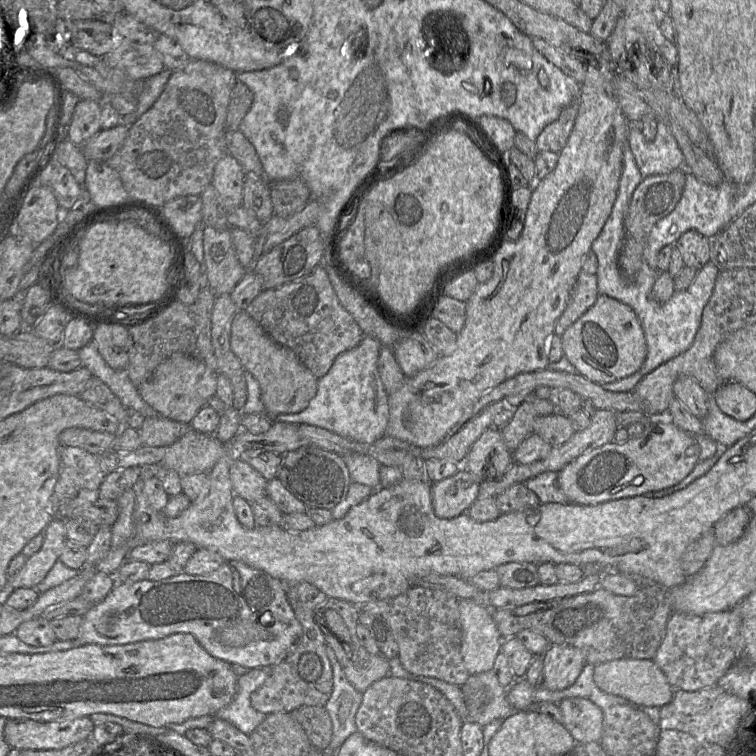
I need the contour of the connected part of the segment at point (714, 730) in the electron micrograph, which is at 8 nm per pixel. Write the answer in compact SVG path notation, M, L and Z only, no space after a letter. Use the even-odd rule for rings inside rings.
M714 684L695 691L675 690L672 700L660 707L660 730L686 732L700 741L725 747L734 736L743 718L751 711L753 702L724 691Z

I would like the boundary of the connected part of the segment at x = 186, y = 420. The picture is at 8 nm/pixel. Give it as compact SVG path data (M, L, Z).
M174 353L161 362L137 389L142 399L160 416L189 426L198 411L215 395L217 374L192 356Z

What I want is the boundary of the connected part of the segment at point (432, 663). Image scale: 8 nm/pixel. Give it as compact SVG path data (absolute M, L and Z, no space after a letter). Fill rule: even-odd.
M414 585L394 598L356 606L359 611L386 619L398 644L398 658L405 670L461 687L470 674L461 655L462 628L459 600L449 592Z

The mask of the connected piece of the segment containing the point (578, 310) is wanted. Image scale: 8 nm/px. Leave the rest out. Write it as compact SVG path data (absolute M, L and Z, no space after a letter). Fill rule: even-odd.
M581 271L572 290L570 300L556 321L554 334L561 336L568 327L595 304L598 295L597 275Z

